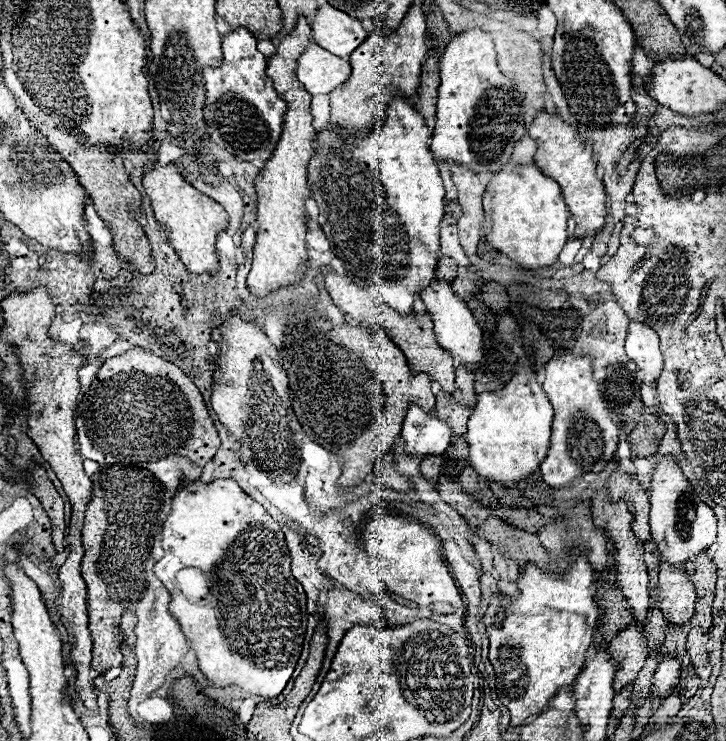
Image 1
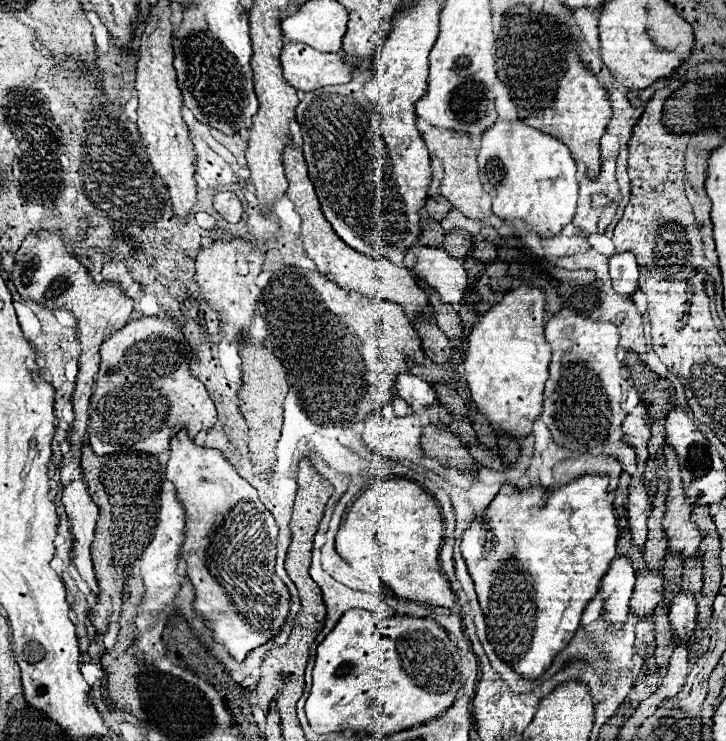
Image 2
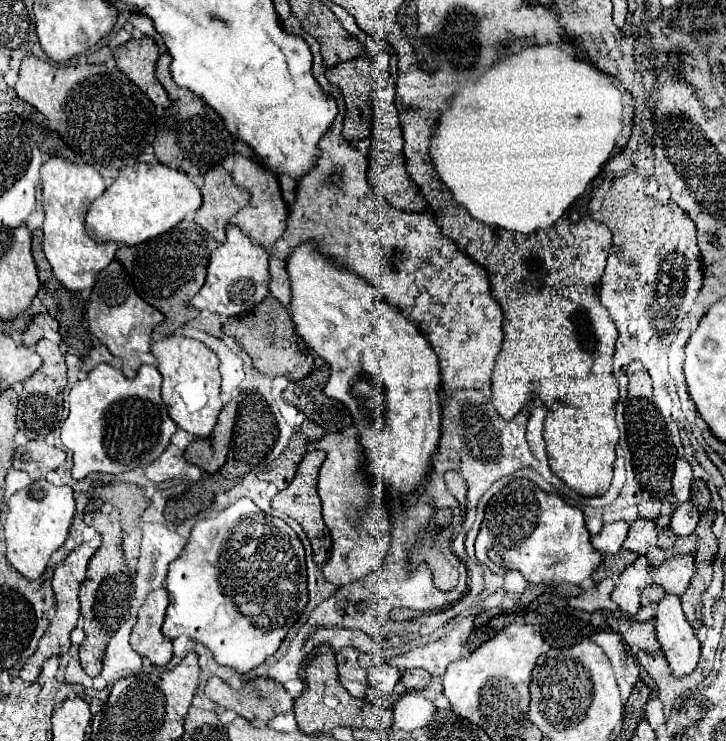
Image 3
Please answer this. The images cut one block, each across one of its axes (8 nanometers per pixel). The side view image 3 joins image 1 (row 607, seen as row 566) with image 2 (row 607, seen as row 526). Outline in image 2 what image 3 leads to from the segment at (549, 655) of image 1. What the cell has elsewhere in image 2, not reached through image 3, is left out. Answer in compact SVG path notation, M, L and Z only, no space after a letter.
M592 474L554 490L530 488L520 492L514 486L502 486L486 512L472 520L462 536L460 550L486 616L488 642L494 646L498 658L526 680L540 678L568 646L580 626L584 608L596 596L600 580L618 556L616 516L612 510L612 494L608 494L606 488L608 478Z

